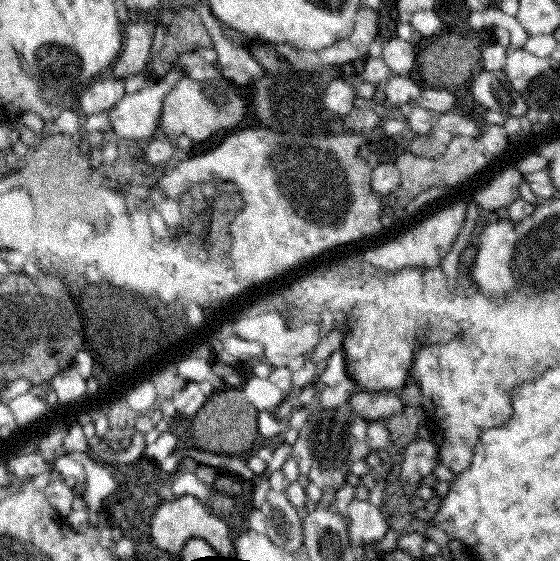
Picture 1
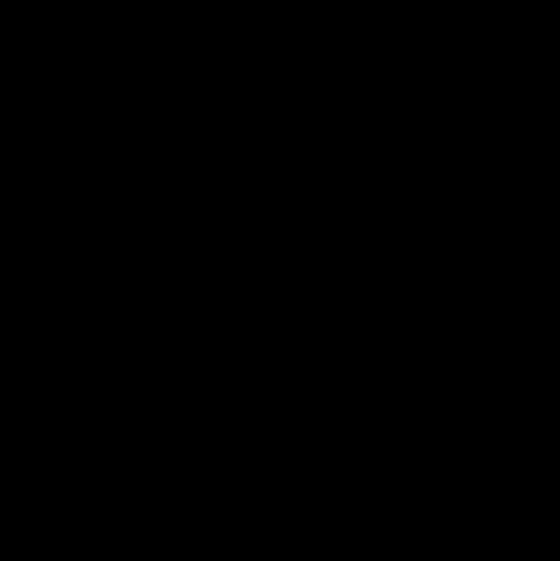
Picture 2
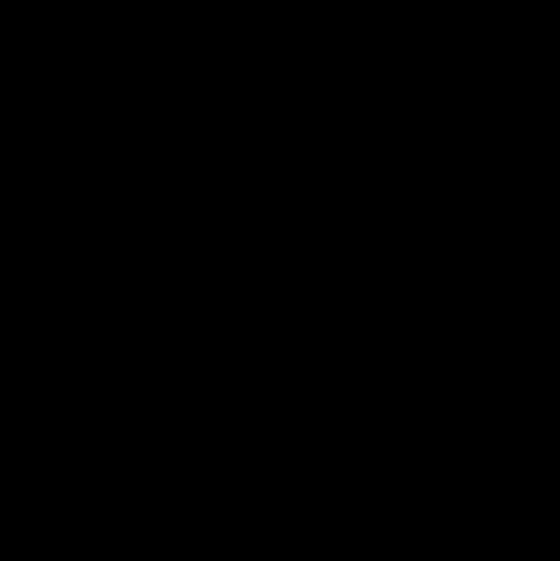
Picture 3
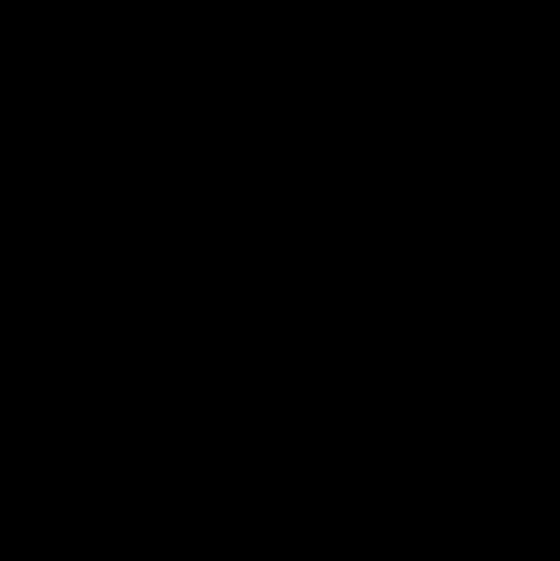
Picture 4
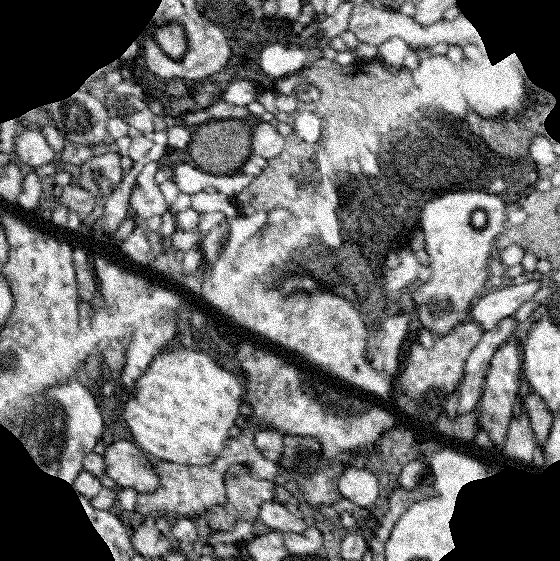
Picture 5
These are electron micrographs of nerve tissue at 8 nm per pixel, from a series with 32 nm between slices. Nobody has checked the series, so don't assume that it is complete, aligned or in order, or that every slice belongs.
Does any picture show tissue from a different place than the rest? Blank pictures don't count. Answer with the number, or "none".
none

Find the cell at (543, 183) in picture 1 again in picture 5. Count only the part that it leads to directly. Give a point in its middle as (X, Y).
(86, 482)

